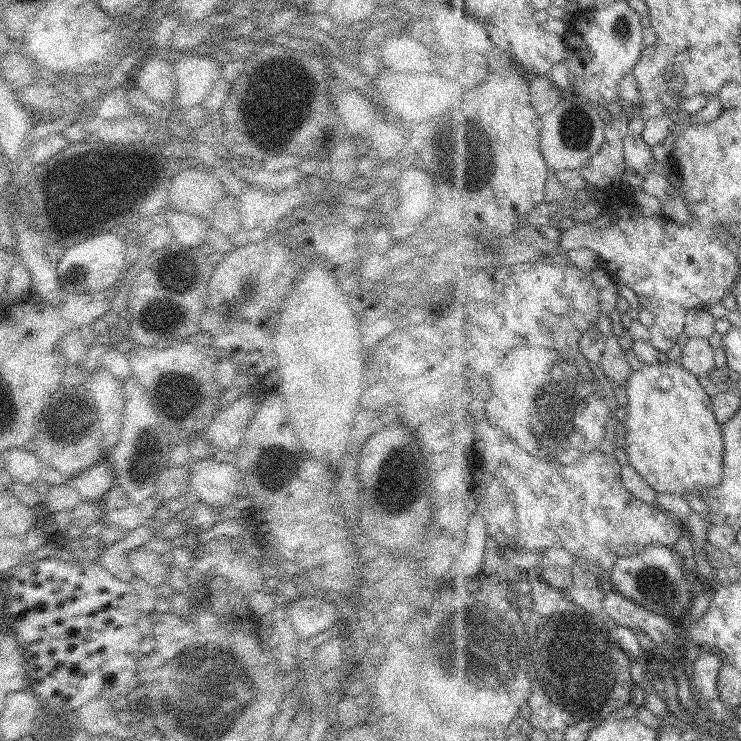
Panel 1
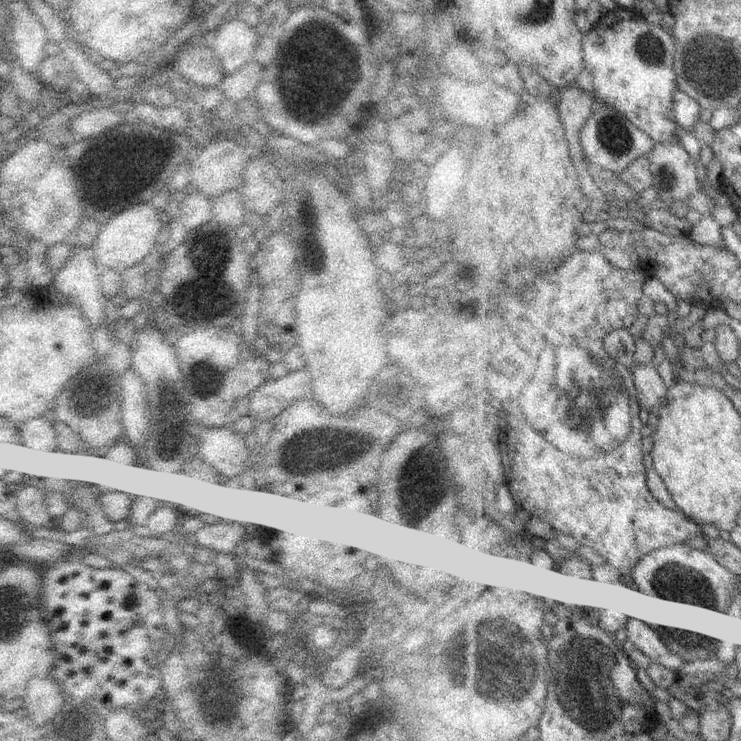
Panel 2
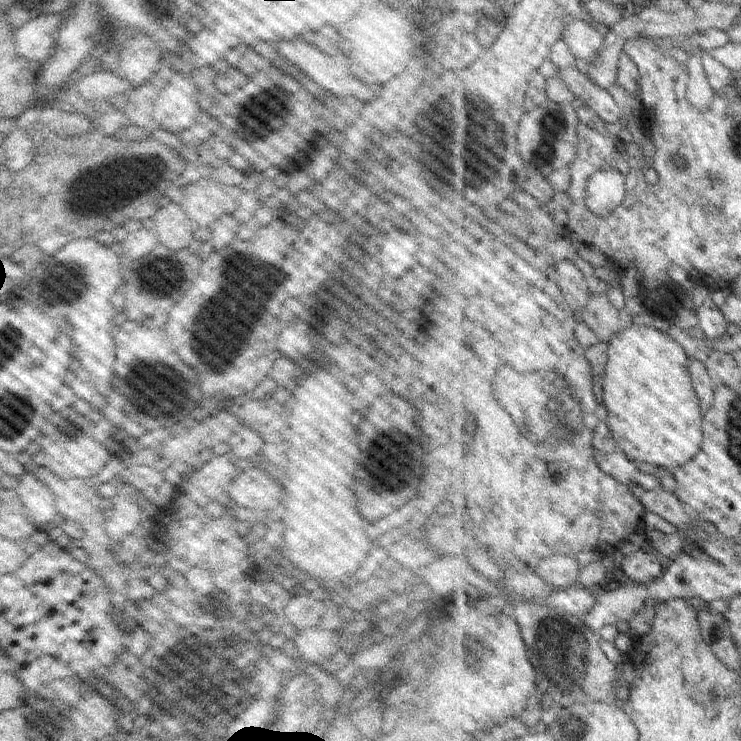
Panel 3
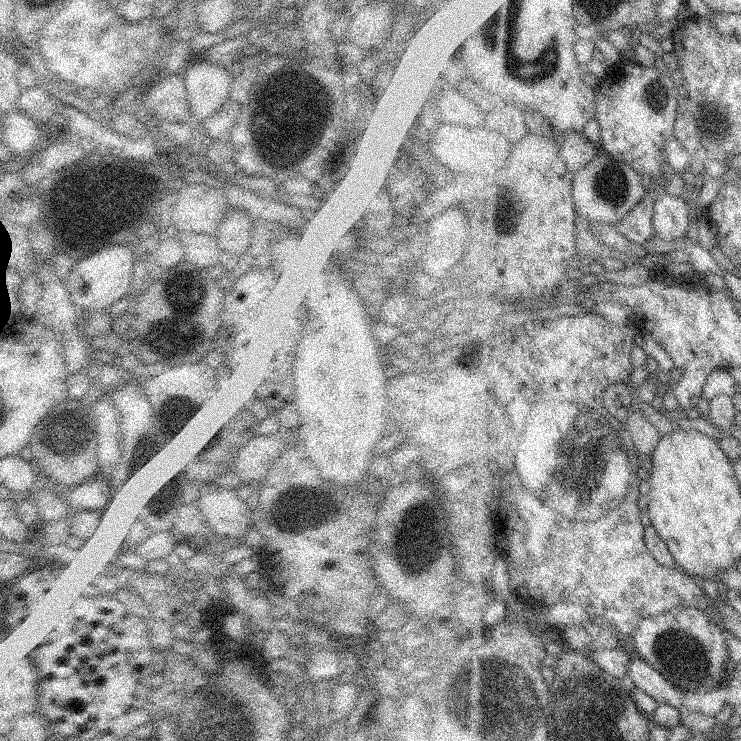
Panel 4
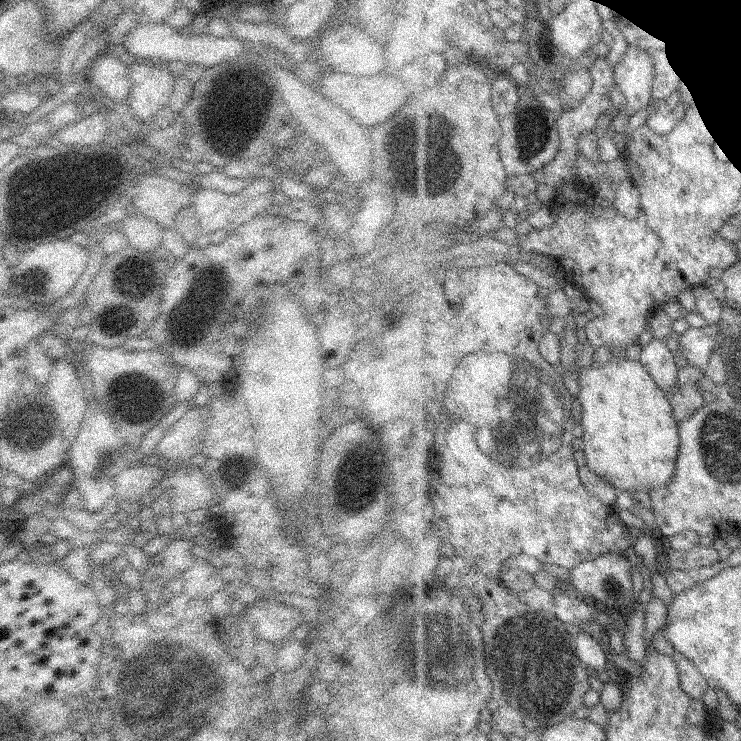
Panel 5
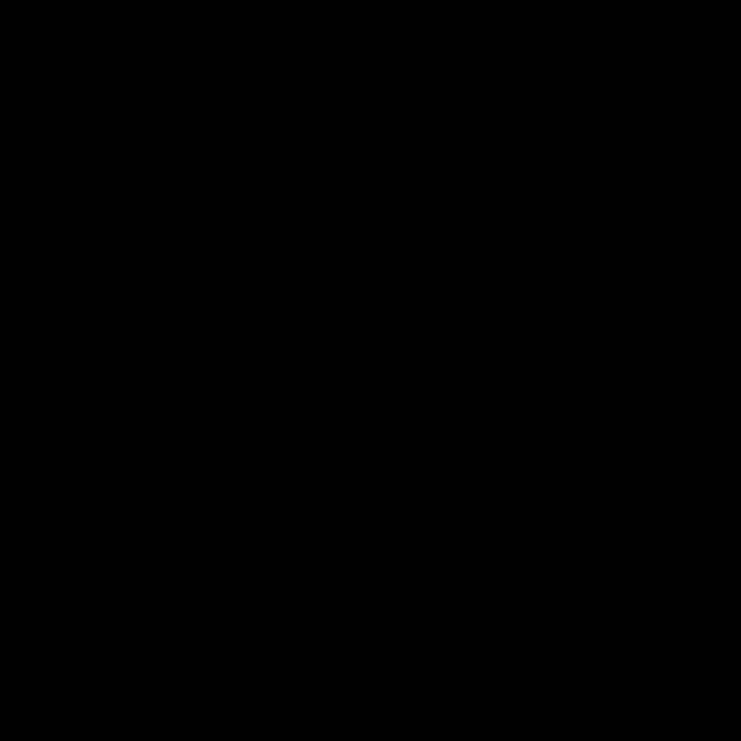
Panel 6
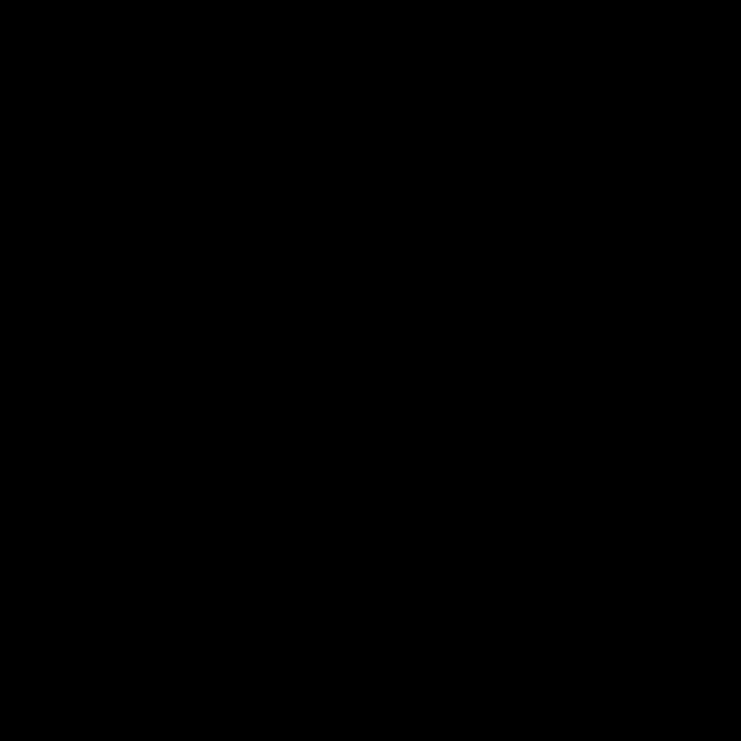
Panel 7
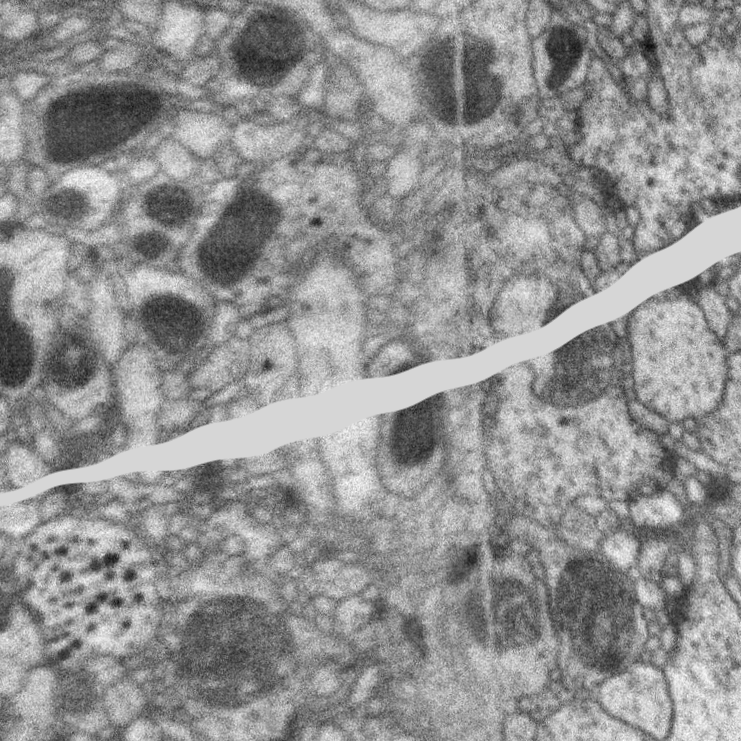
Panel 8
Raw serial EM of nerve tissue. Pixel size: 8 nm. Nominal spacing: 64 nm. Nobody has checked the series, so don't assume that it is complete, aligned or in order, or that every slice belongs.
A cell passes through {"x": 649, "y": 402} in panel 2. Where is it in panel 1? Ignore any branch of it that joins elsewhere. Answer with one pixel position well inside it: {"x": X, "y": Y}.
{"x": 614, "y": 365}

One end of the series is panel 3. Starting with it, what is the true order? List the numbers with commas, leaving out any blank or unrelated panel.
3, 8, 5, 1, 4, 2

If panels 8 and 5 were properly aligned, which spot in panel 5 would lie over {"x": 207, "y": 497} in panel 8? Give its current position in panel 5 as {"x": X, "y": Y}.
{"x": 147, "y": 535}

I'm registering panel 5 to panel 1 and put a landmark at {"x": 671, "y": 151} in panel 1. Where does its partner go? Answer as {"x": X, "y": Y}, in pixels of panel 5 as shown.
{"x": 632, "y": 155}

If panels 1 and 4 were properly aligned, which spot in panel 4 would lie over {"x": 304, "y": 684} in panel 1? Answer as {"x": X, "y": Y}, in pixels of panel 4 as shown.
{"x": 315, "y": 728}

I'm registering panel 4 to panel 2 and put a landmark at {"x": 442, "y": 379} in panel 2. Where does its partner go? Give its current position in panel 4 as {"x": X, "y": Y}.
{"x": 441, "y": 439}

